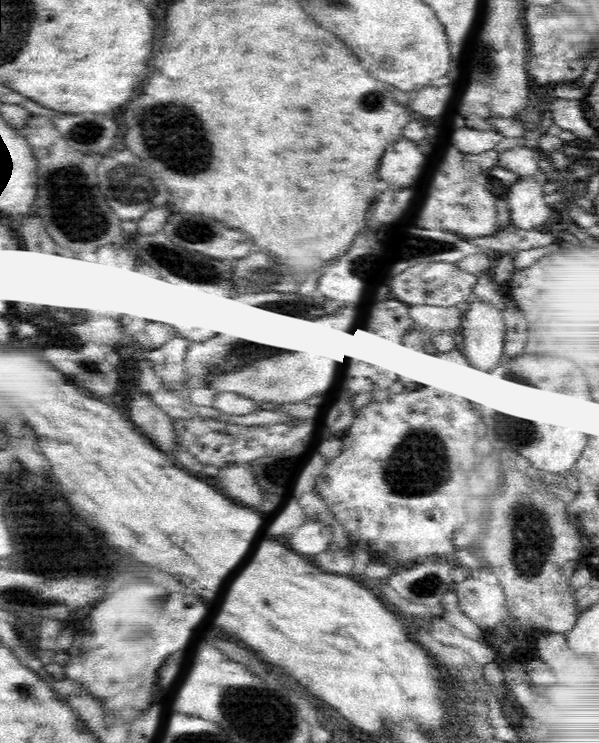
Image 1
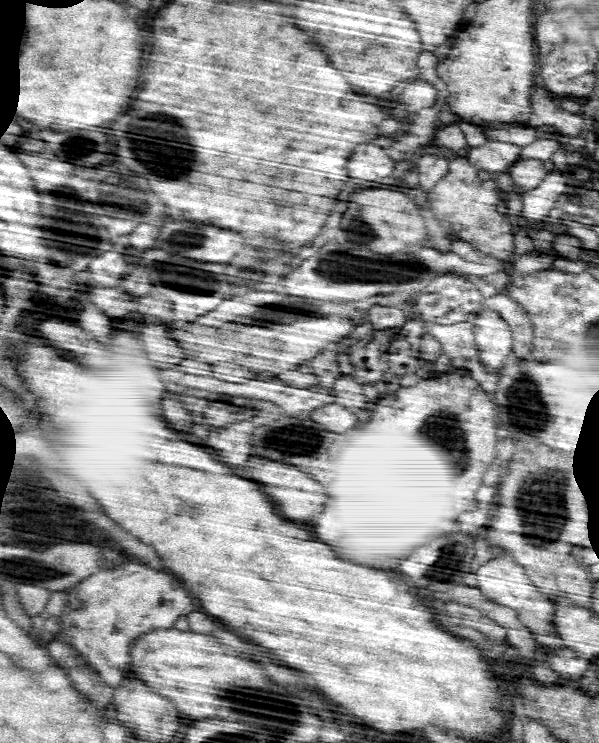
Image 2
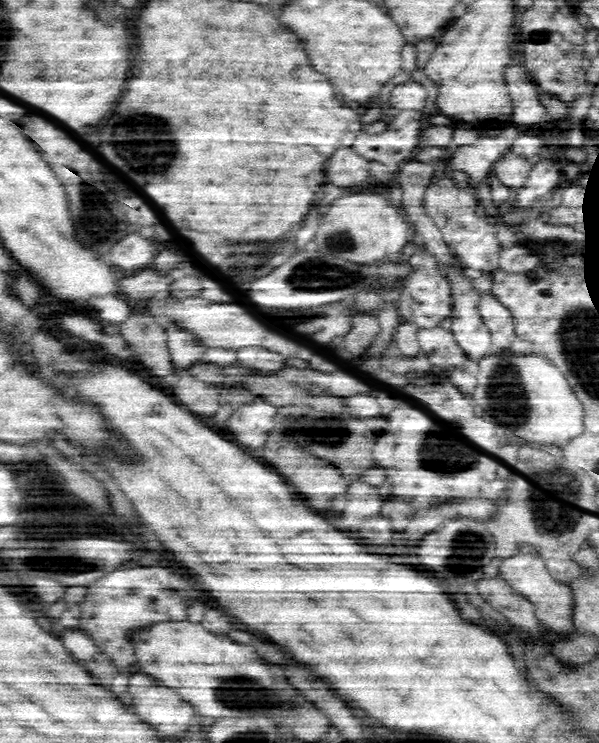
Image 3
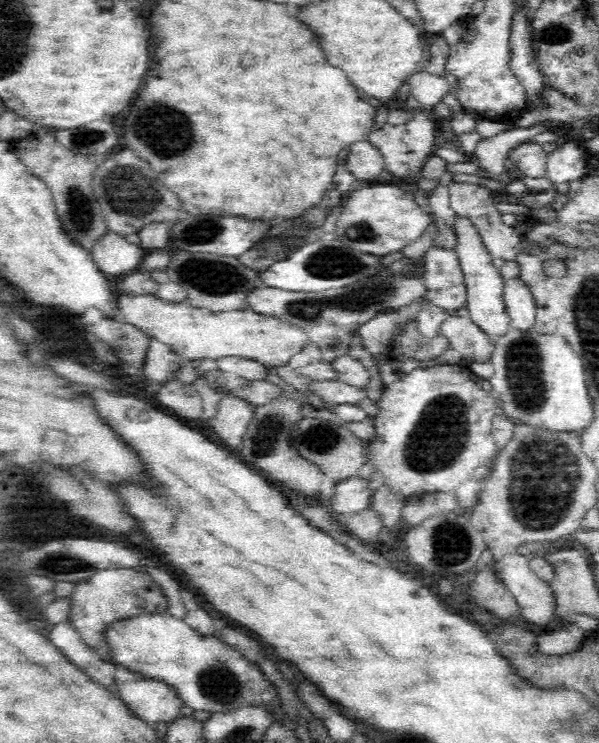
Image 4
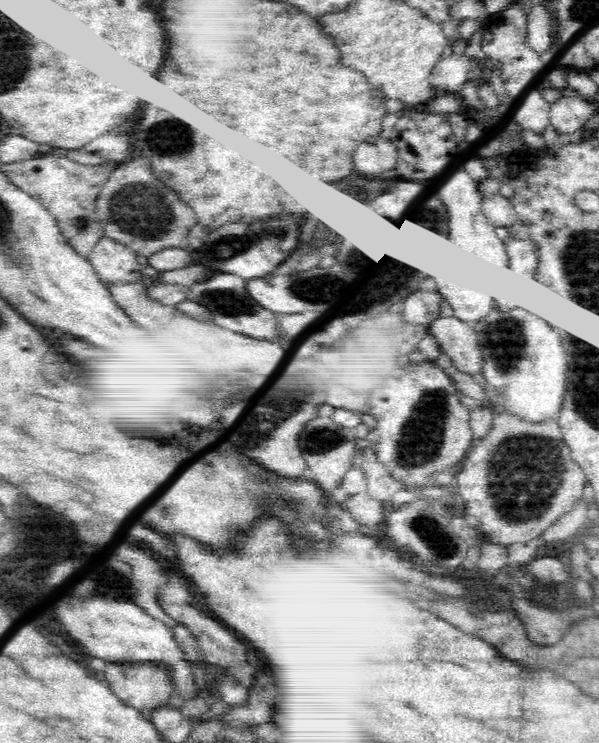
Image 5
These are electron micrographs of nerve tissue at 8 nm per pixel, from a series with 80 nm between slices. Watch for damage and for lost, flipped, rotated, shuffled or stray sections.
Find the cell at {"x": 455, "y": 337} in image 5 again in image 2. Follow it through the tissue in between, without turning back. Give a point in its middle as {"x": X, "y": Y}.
{"x": 458, "y": 340}

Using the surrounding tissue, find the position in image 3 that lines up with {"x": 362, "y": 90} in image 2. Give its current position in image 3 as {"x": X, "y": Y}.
{"x": 344, "y": 95}

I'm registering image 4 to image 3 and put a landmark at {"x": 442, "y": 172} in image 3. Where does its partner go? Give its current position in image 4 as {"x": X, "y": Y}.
{"x": 460, "y": 167}

